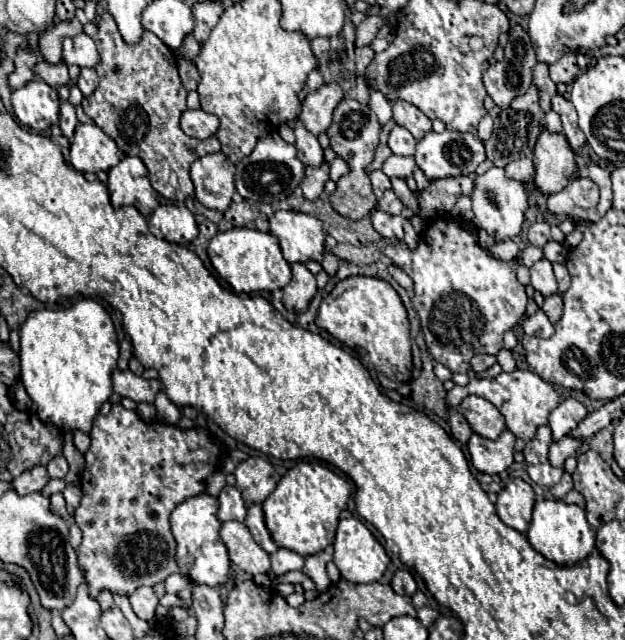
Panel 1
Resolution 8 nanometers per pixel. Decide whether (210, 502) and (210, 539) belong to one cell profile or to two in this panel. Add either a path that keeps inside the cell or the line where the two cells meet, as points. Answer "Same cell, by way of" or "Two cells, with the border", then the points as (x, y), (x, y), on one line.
Same cell, by way of (205, 532)

